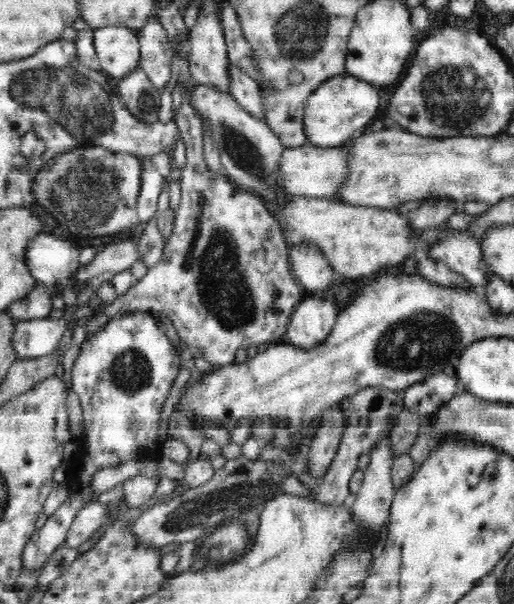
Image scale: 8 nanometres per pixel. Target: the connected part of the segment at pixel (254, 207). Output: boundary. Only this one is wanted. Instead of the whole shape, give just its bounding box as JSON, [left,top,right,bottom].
[87,79,304,366]

